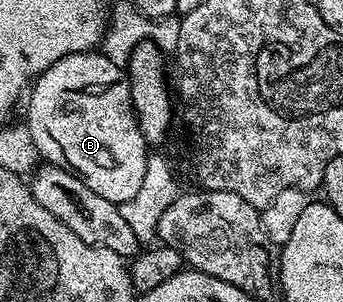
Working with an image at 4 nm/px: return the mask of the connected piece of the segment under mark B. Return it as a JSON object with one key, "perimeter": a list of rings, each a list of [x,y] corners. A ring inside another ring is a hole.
{"perimeter":[[[101,51],[72,53],[59,59],[59,63],[51,63],[47,71],[40,73],[28,97],[27,124],[31,139],[35,139],[38,154],[48,164],[69,170],[80,181],[87,183],[91,191],[103,195],[103,199],[111,199],[111,203],[119,206],[139,193],[151,153],[139,131],[129,79],[122,66],[111,63],[111,59]]]}

